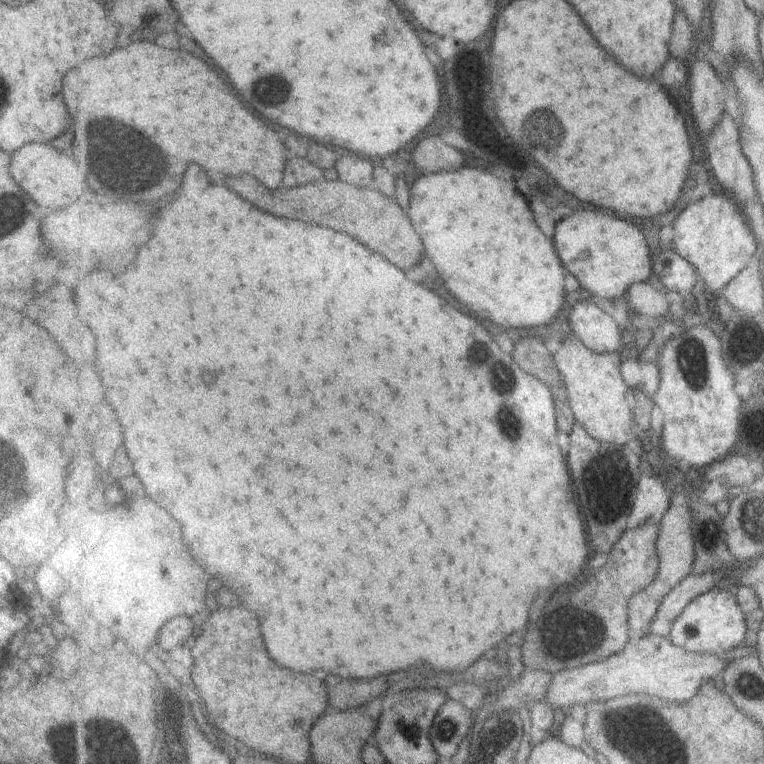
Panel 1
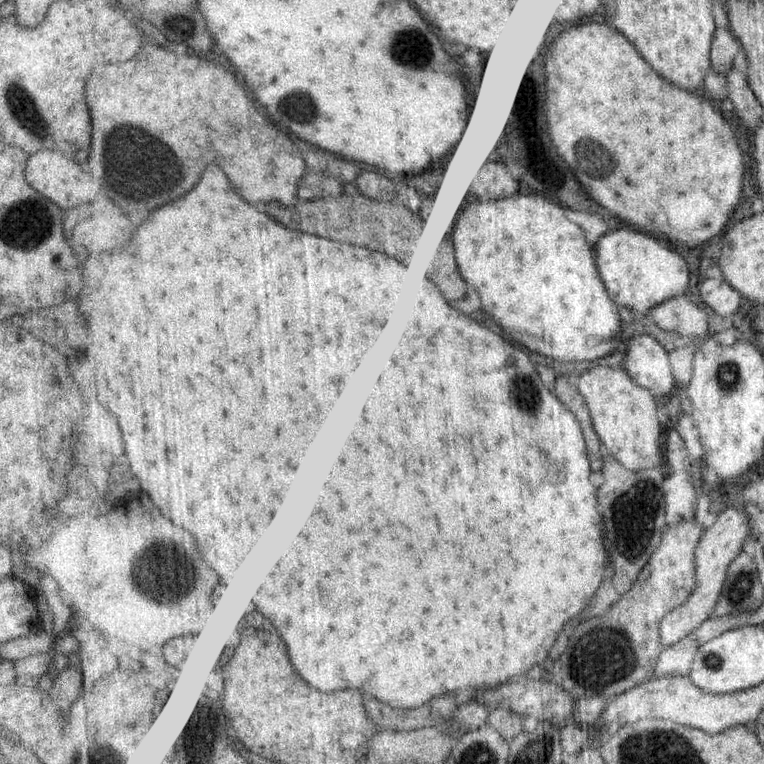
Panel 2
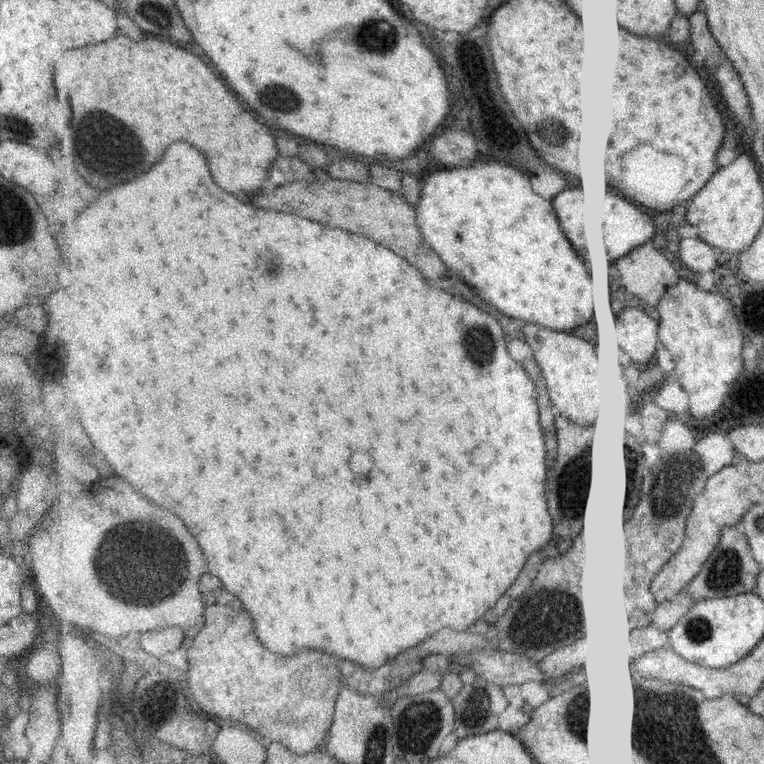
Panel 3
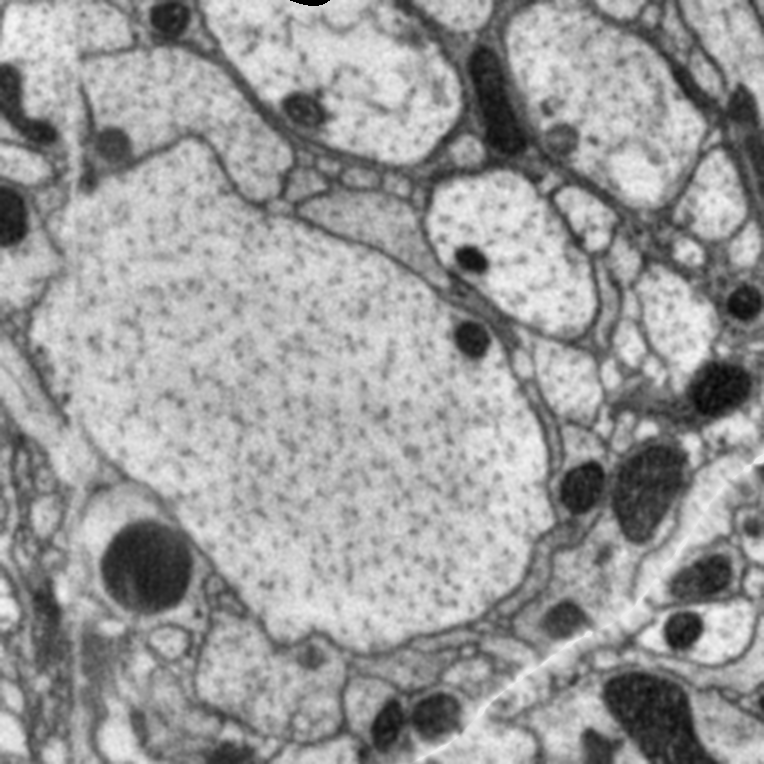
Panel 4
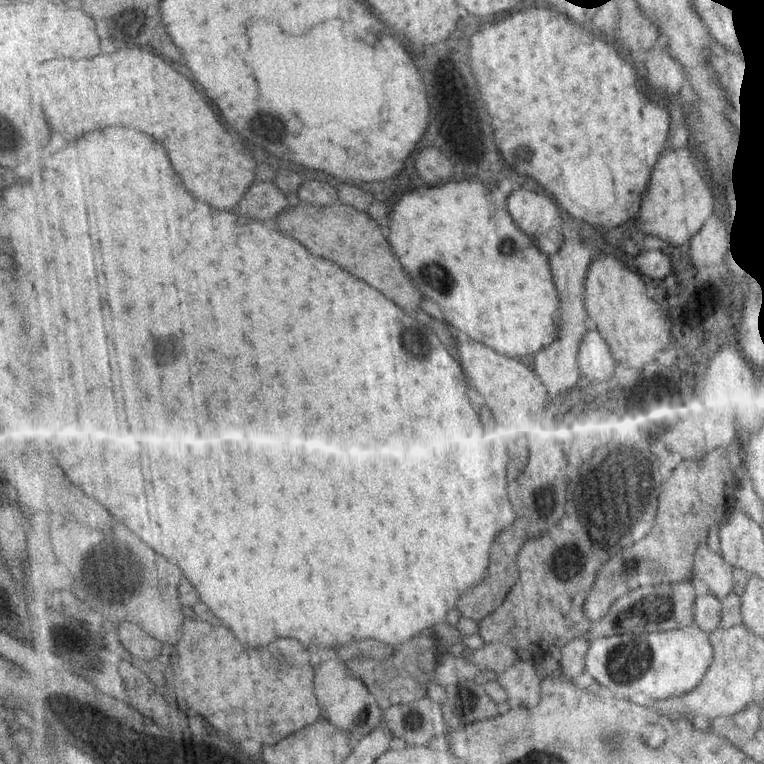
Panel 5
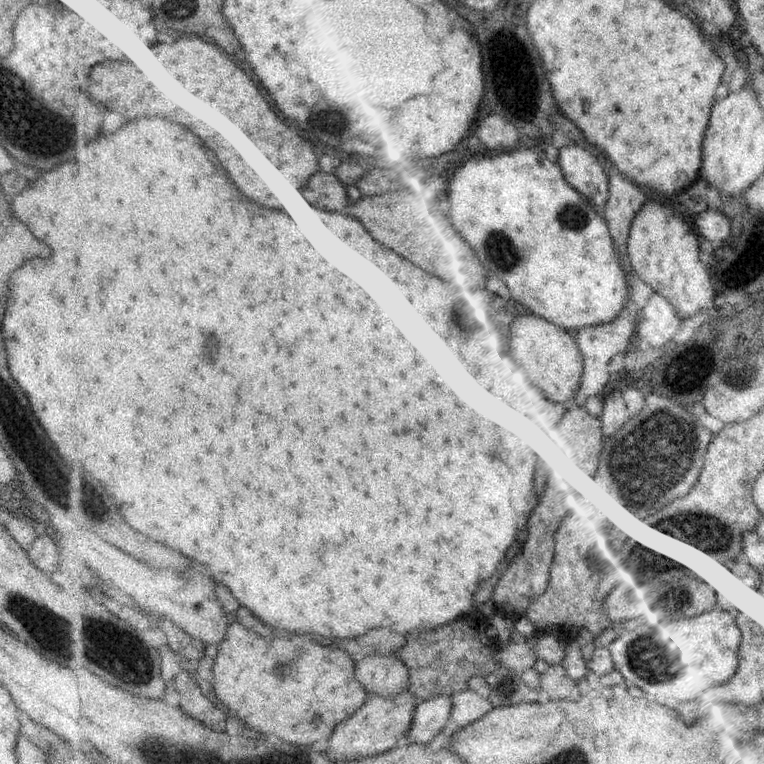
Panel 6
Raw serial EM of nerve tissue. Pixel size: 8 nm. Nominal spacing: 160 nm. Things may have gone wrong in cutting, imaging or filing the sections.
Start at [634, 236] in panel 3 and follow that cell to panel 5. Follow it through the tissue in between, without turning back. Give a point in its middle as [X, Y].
[540, 218]

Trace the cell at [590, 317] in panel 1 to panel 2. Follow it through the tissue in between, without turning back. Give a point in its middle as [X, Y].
[649, 362]

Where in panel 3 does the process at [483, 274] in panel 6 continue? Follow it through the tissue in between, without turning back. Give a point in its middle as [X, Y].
[366, 209]

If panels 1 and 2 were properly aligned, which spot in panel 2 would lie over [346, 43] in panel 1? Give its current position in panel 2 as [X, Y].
[359, 55]

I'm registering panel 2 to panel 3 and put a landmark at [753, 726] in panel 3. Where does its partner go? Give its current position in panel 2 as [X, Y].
[760, 759]

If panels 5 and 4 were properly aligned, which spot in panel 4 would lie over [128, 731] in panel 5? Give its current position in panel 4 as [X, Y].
[163, 725]

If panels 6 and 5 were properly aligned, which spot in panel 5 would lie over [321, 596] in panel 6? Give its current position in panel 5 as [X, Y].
[286, 595]

